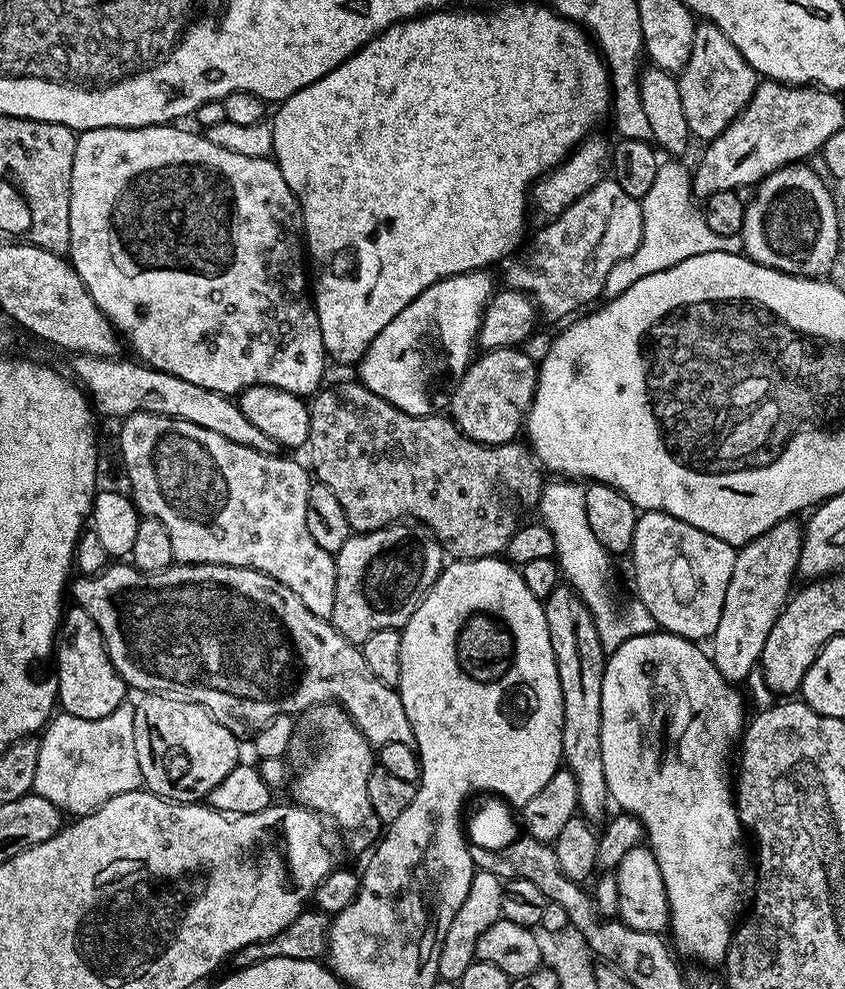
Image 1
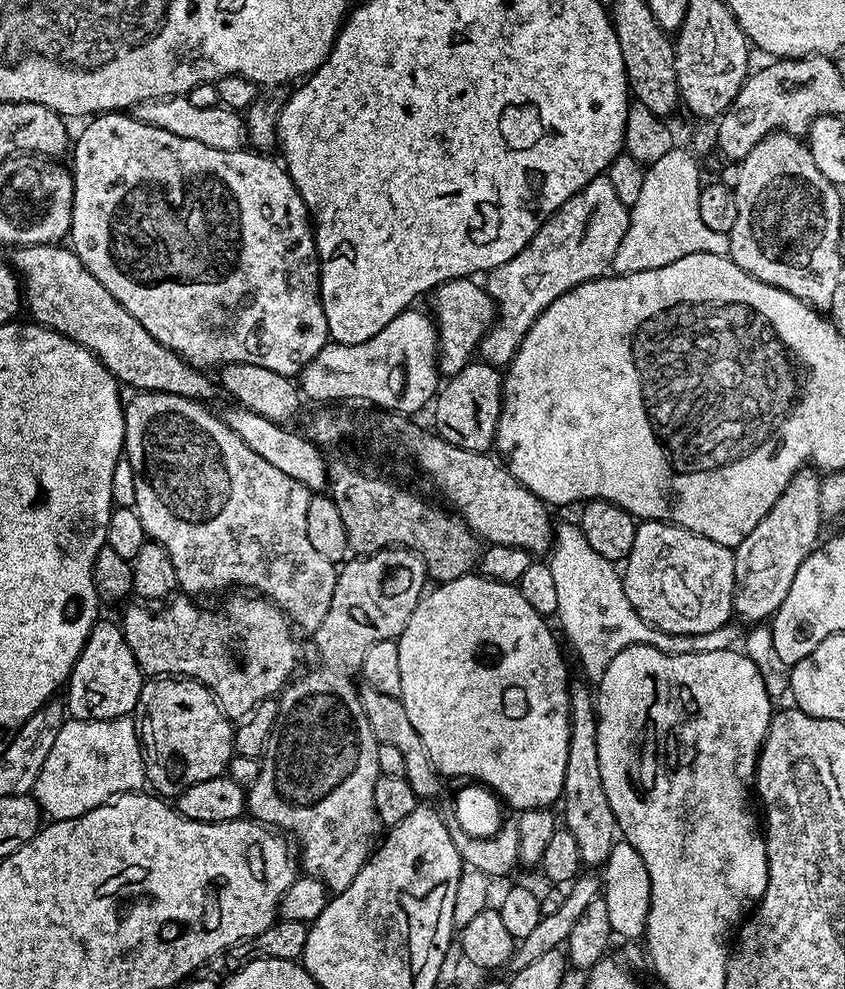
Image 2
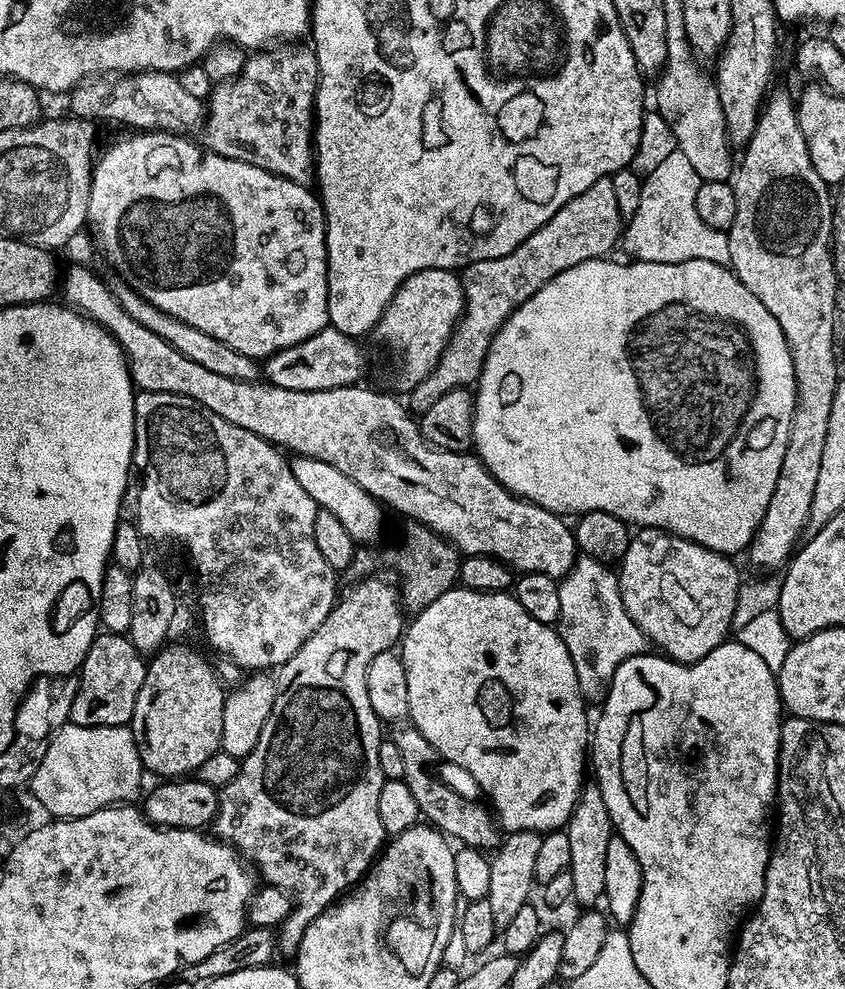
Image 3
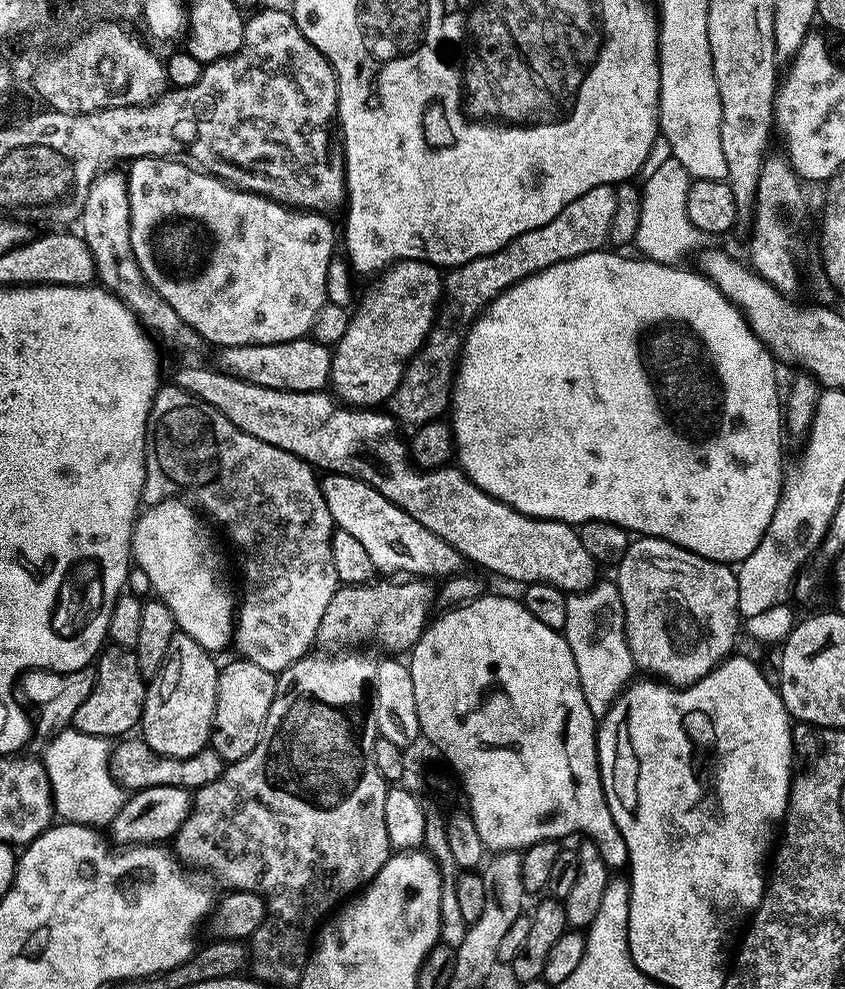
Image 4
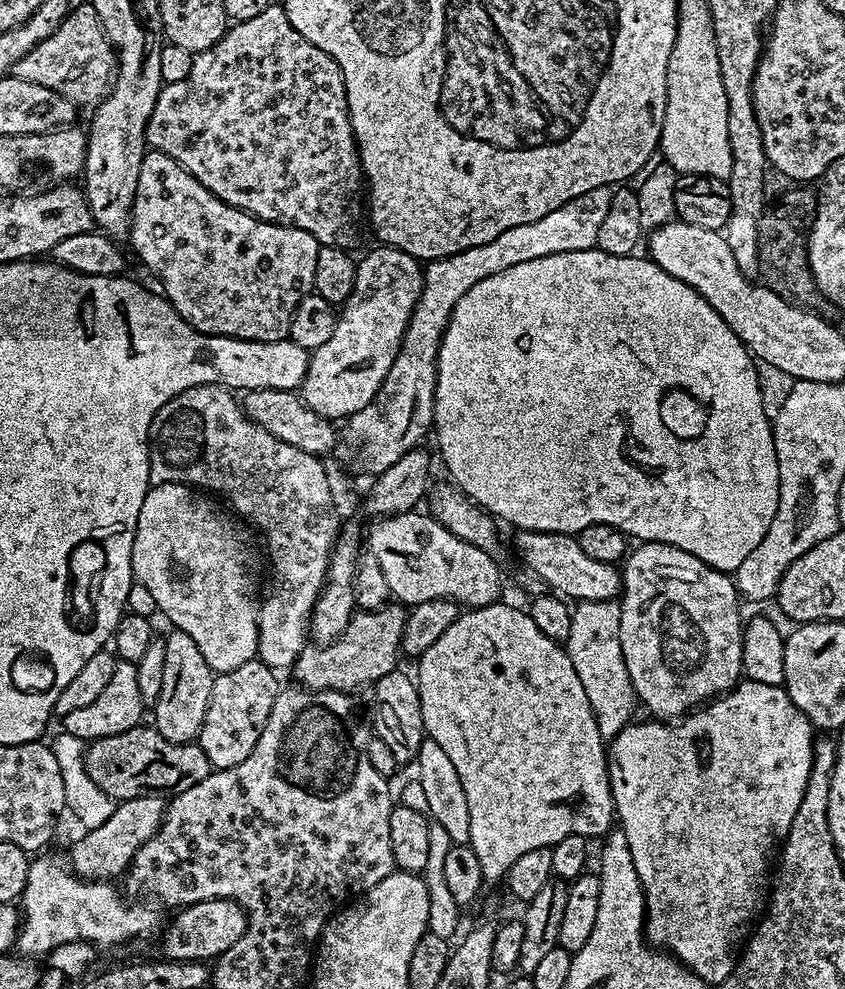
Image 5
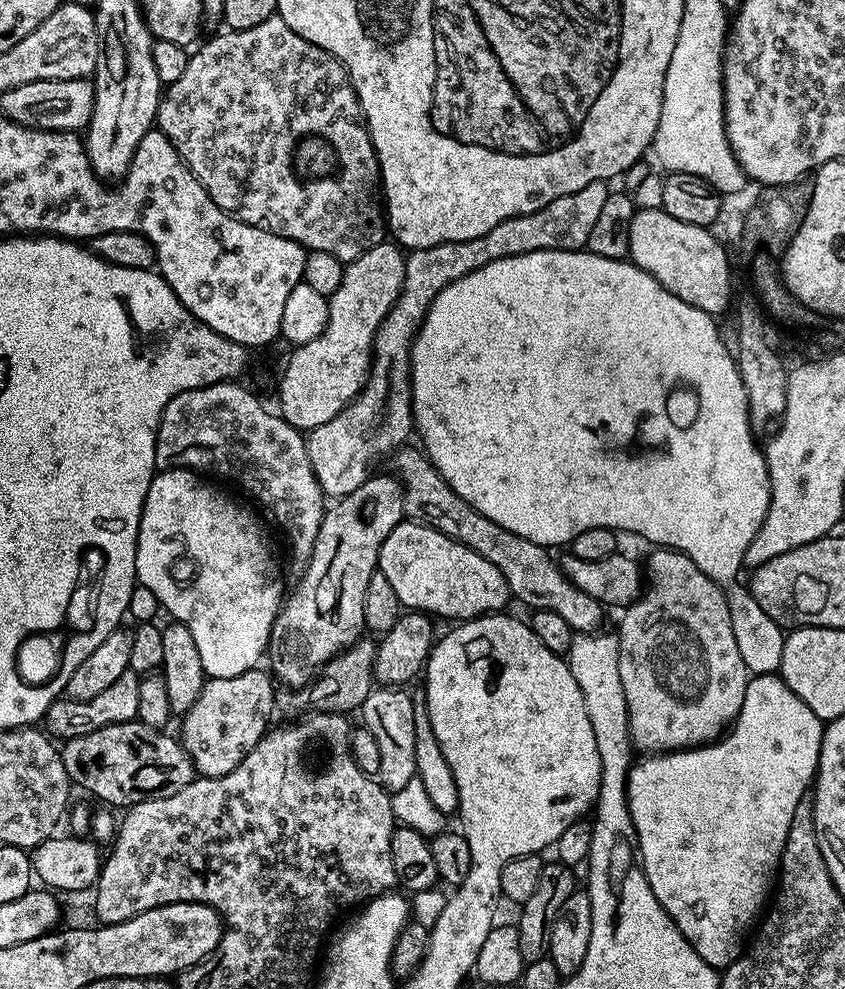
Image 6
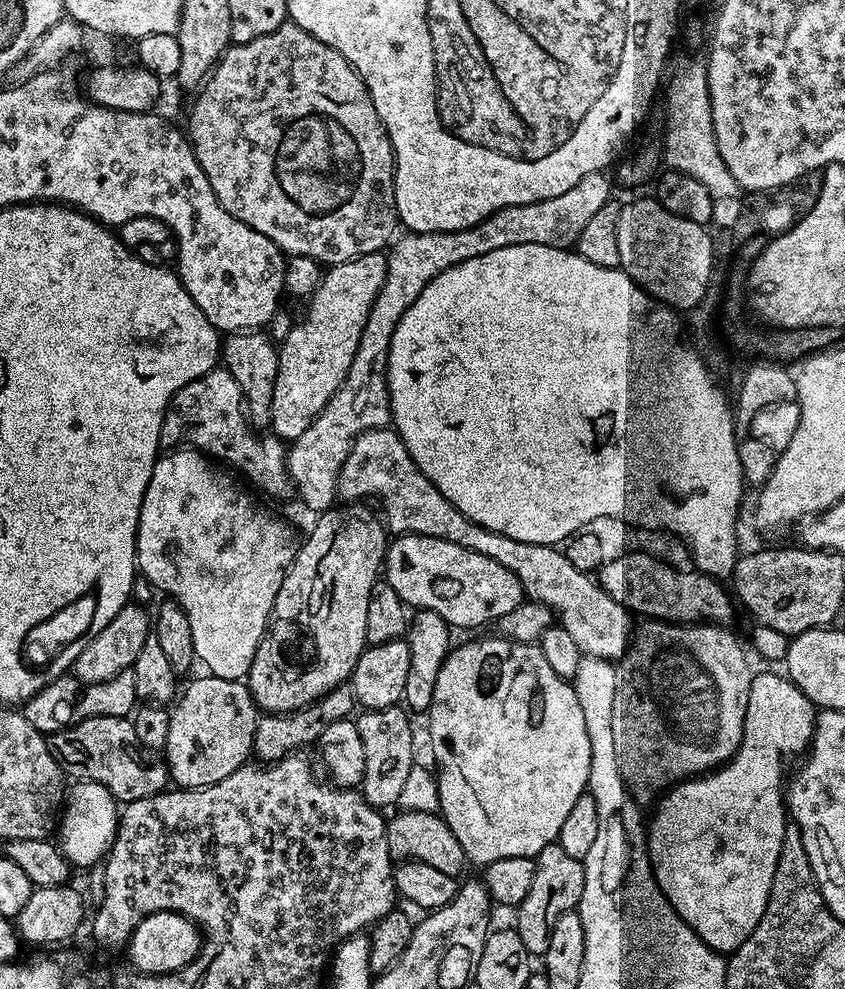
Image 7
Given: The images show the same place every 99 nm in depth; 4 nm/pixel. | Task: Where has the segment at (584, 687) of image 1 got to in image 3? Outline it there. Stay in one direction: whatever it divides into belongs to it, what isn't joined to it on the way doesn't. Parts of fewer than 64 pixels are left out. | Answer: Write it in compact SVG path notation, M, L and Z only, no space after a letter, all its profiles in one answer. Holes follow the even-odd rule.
M588 782L581 787L580 797L576 799L576 808L570 814L566 831L570 838L570 866L567 872L570 878L574 878L574 890L572 900L580 903L584 910L592 910L596 904L605 899L606 890L606 858L610 850L610 838L614 835L612 819L606 810L606 802L602 798L600 785L595 782Z

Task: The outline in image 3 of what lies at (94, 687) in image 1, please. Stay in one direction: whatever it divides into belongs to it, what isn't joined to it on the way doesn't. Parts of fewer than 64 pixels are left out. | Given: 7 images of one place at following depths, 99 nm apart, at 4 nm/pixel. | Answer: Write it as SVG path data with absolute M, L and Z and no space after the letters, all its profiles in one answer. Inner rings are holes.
M118 632L97 635L78 669L80 685L70 706L69 721L82 727L131 725L134 702L138 702L138 690L142 690L145 667L145 657L127 635Z

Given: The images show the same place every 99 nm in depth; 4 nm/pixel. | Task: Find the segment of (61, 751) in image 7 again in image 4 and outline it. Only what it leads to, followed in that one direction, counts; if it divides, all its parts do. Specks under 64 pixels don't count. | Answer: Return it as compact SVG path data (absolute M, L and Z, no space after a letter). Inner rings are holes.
M143 738L132 739L121 739L111 749L109 758L109 770L117 783L125 790L139 790L150 786L178 786L195 790L202 786L210 786L210 782L217 780L226 767L222 754L218 754L211 746L203 748L190 758L166 758L162 754L150 750L150 746L146 746Z

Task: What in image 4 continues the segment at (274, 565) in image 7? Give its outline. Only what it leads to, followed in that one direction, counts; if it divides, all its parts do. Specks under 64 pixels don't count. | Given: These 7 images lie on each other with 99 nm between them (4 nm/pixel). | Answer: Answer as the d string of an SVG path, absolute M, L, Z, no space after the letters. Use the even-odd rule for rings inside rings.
M163 500L148 504L132 526L132 555L135 567L146 572L151 591L170 606L176 627L198 646L219 654L231 645L236 631L238 600L228 593L224 581L224 556L208 529L209 521L183 500Z

